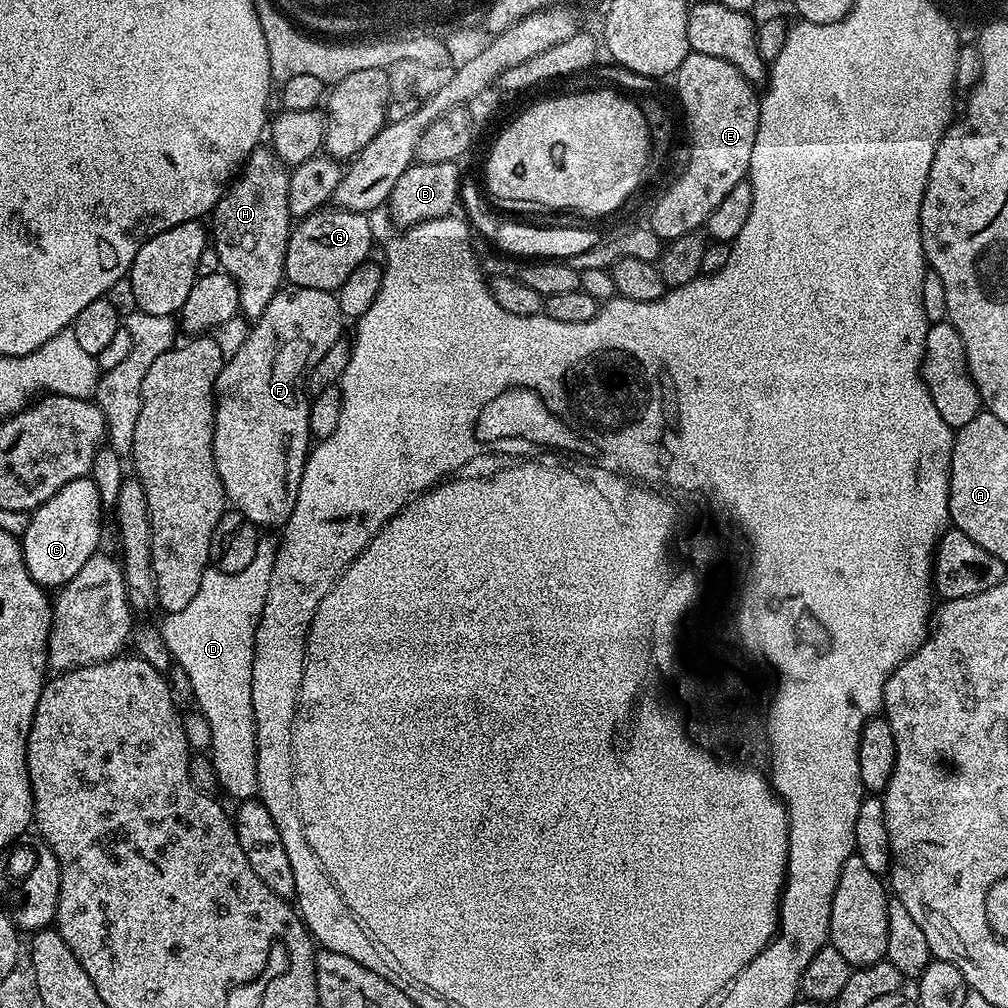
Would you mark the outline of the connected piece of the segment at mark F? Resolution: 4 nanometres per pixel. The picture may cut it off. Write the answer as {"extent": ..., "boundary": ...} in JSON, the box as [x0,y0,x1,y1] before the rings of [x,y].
{"extent":[212,286,344,530],"boundary":[[[295,286],[281,287],[280,291],[274,294],[274,298],[270,298],[270,306],[266,306],[266,310],[262,310],[262,314],[249,327],[248,337],[239,347],[238,352],[233,357],[225,359],[224,368],[216,379],[216,421],[214,422],[212,449],[214,450],[214,462],[218,470],[218,478],[224,487],[227,503],[235,511],[242,513],[247,523],[257,525],[264,530],[276,530],[287,524],[290,514],[294,510],[294,502],[298,498],[298,486],[302,482],[302,470],[304,464],[308,461],[310,451],[310,443],[308,444],[308,440],[310,441],[308,431],[310,400],[306,395],[308,372],[316,365],[318,358],[322,358],[322,354],[326,354],[326,350],[330,350],[330,346],[334,346],[334,342],[341,339],[343,332],[340,331],[344,328],[344,316],[340,313],[338,297],[339,295],[336,292],[327,292],[326,290],[297,288]]]}

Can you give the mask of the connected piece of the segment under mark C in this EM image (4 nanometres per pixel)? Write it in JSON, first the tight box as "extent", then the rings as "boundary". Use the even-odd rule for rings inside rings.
{"extent":[22,476,100,590],"boundary":[[[88,476],[66,482],[54,498],[38,505],[27,517],[28,525],[22,535],[24,561],[30,578],[46,590],[59,590],[86,566],[90,557],[97,555],[100,544],[100,507],[98,486]]]}

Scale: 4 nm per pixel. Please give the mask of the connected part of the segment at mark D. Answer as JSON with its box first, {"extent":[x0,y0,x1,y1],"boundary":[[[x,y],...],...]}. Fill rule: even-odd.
{"extent":[159,534,280,802],"boundary":[[[264,534],[257,539],[254,562],[246,570],[226,576],[221,575],[216,584],[216,592],[207,596],[202,590],[194,594],[191,602],[177,612],[169,612],[163,618],[164,625],[159,631],[169,648],[169,654],[179,668],[186,672],[192,687],[191,699],[196,699],[204,720],[208,723],[208,736],[212,739],[210,757],[221,789],[236,799],[236,802],[251,800],[258,793],[258,758],[256,757],[256,723],[254,722],[254,702],[252,701],[252,663],[254,662],[254,642],[262,606],[266,602],[266,590],[270,586],[270,573],[274,571],[274,558],[280,548],[280,540],[275,535]]]}

